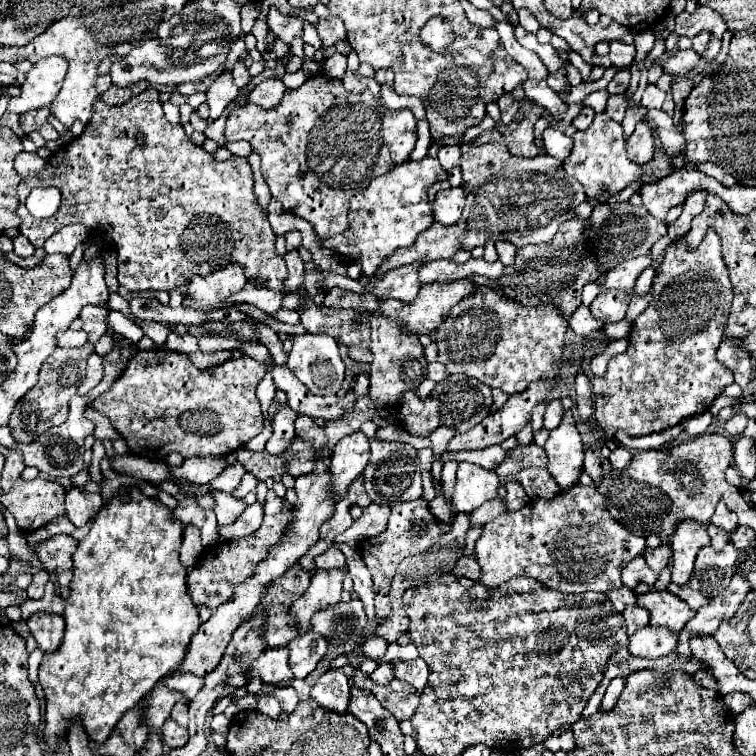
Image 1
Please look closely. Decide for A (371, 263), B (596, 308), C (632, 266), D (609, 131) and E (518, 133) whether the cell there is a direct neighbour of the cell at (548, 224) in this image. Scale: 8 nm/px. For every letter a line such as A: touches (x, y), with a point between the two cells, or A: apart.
A: touches (395, 250)
B: apart
C: apart
D: touches (574, 179)
E: touches (518, 155)

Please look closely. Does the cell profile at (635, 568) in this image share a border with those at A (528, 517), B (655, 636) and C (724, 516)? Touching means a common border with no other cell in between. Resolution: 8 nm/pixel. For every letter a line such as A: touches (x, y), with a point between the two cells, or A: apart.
A: touches (626, 565)
B: apart
C: apart

